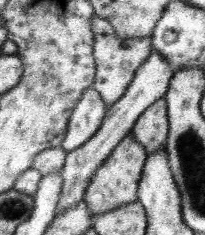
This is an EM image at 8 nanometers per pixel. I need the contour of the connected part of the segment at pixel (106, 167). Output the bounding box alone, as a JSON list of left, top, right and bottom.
[83,131,146,217]

